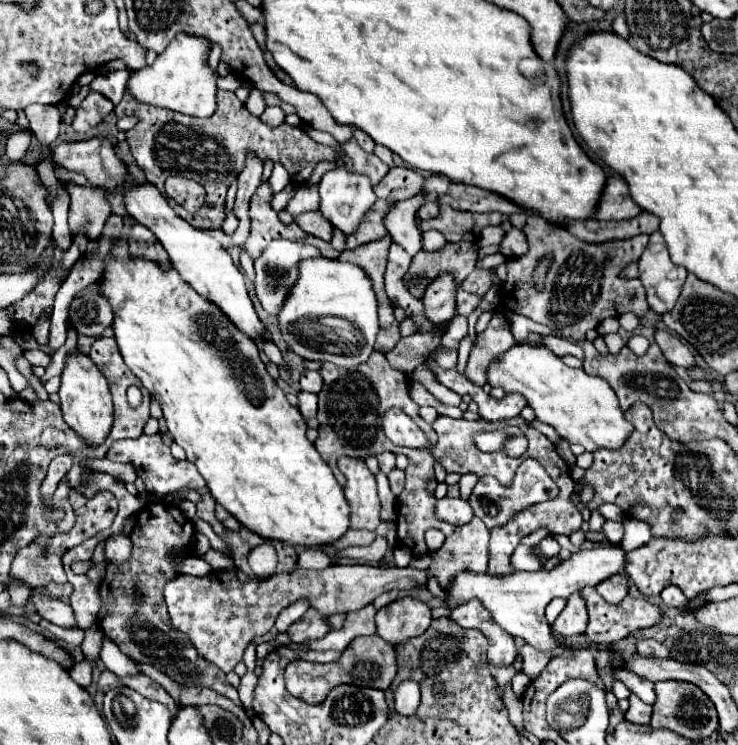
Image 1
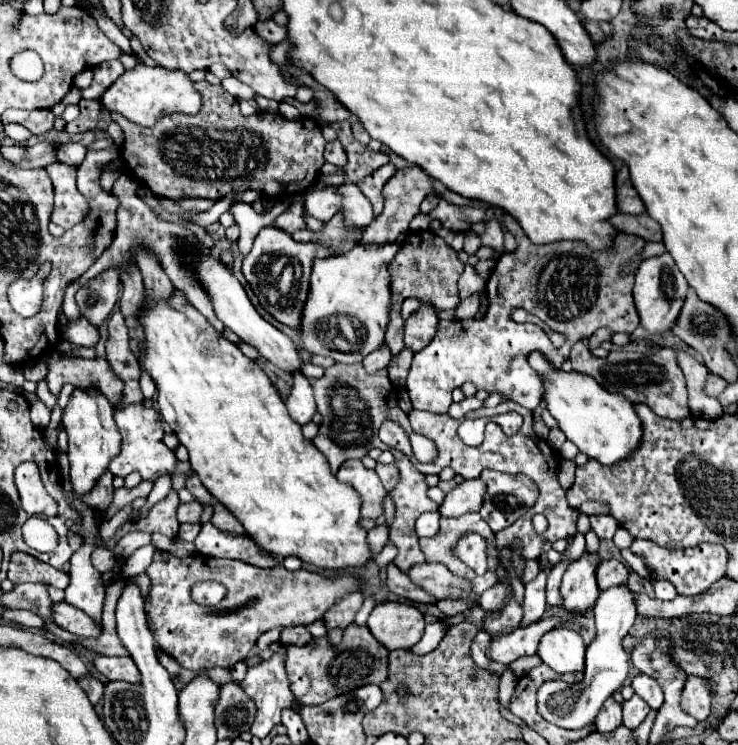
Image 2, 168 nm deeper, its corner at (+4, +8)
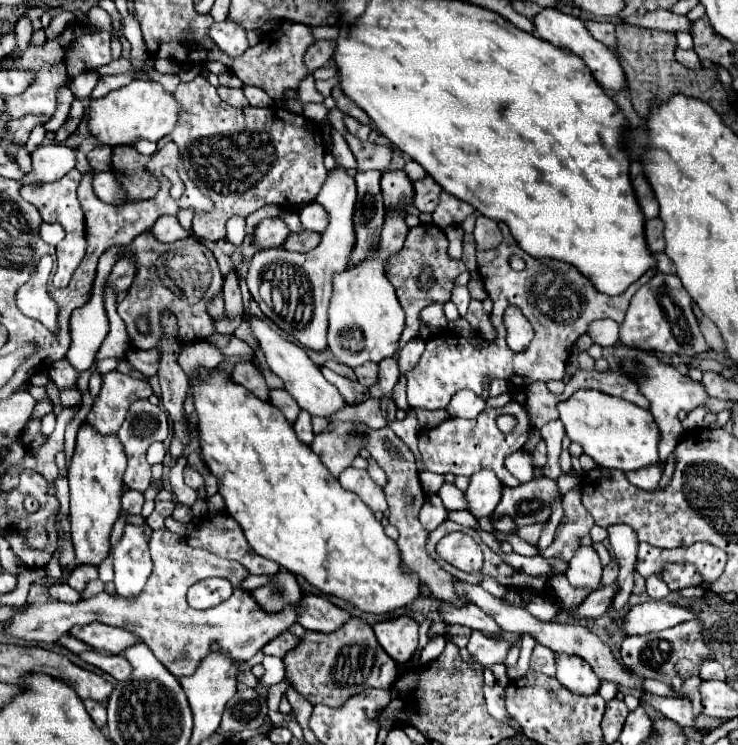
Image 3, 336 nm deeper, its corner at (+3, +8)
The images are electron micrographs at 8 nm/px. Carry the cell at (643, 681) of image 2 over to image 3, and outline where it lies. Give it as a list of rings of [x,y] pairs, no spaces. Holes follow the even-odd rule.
[[[641,697],[647,705],[655,707],[659,713],[663,713],[667,719],[679,723],[685,729],[699,729],[695,727],[695,713],[689,699],[683,701],[671,701],[665,697]]]

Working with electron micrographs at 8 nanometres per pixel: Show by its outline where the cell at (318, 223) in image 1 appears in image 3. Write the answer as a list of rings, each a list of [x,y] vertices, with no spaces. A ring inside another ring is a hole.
[[[261,219],[255,235],[253,235],[253,247],[263,251],[263,249],[271,249],[271,247],[281,247],[283,241],[287,239],[289,229],[285,227],[285,223],[281,219]]]

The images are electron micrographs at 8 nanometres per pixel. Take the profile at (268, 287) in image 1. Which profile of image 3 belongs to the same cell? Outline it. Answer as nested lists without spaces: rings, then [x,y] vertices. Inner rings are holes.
[[[337,165],[335,169],[329,171],[323,183],[321,195],[315,199],[315,202],[321,203],[329,214],[329,224],[321,237],[321,243],[309,253],[291,253],[291,251],[285,251],[283,247],[257,251],[247,273],[249,291],[253,299],[257,301],[257,305],[261,307],[261,311],[265,313],[265,317],[269,317],[277,327],[281,327],[287,335],[291,335],[301,347],[309,347],[319,353],[327,351],[327,307],[331,301],[333,275],[345,269],[347,257],[351,255],[351,245],[355,243],[353,221],[351,221],[355,199],[357,199],[357,189],[355,189],[353,177],[347,175],[345,167]],[[271,275],[273,275],[273,287],[275,287],[275,279],[281,281],[279,289],[283,293],[285,305],[279,311],[269,307],[259,295],[261,283],[265,279],[271,279]]]

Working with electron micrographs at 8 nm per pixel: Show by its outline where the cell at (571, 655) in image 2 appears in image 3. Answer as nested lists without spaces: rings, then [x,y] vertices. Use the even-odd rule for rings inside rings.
[[[557,655],[557,679],[563,687],[577,695],[595,695],[601,687],[599,677],[591,673],[587,661],[575,655]]]

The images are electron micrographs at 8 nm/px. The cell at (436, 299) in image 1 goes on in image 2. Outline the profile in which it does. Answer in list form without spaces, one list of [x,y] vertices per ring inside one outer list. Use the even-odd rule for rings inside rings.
[[[422,303],[418,311],[414,311],[404,325],[404,341],[406,347],[418,351],[422,345],[430,343],[430,337],[434,337],[434,329],[438,323],[438,311],[430,303]]]

